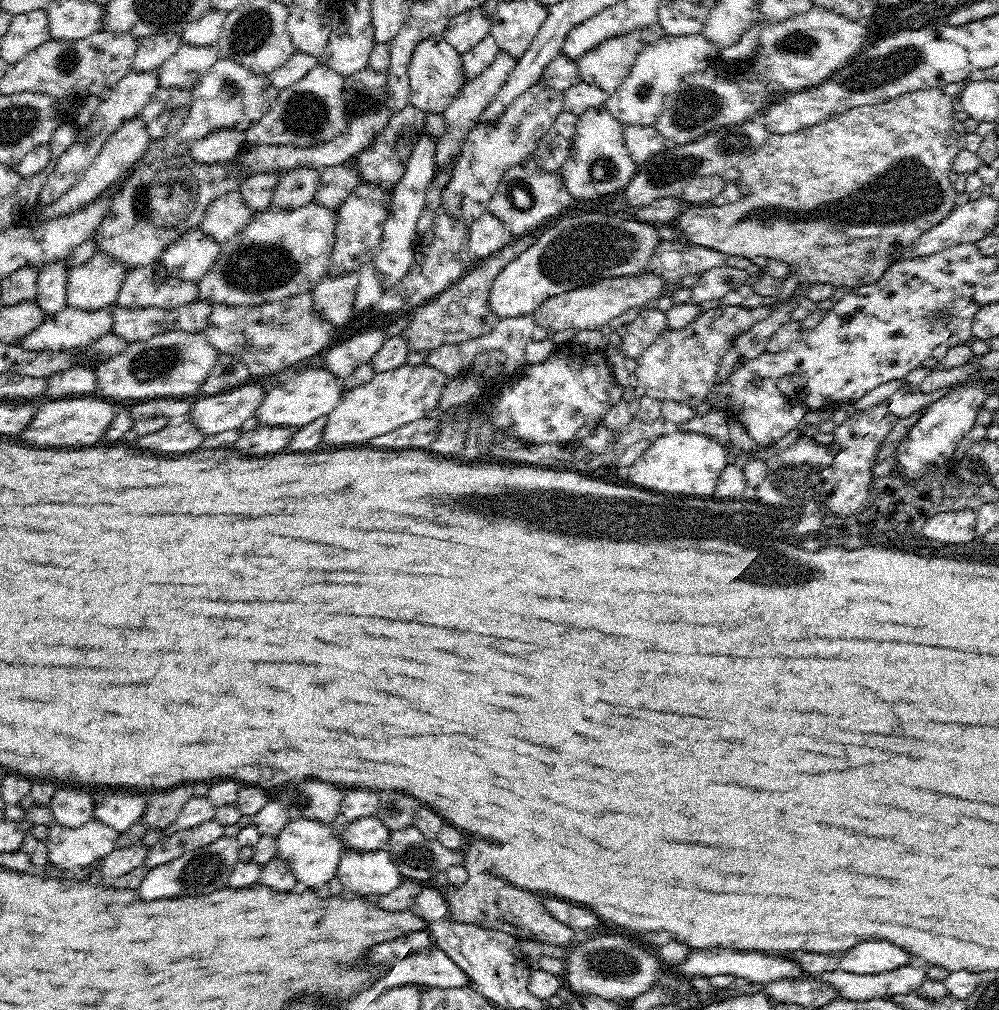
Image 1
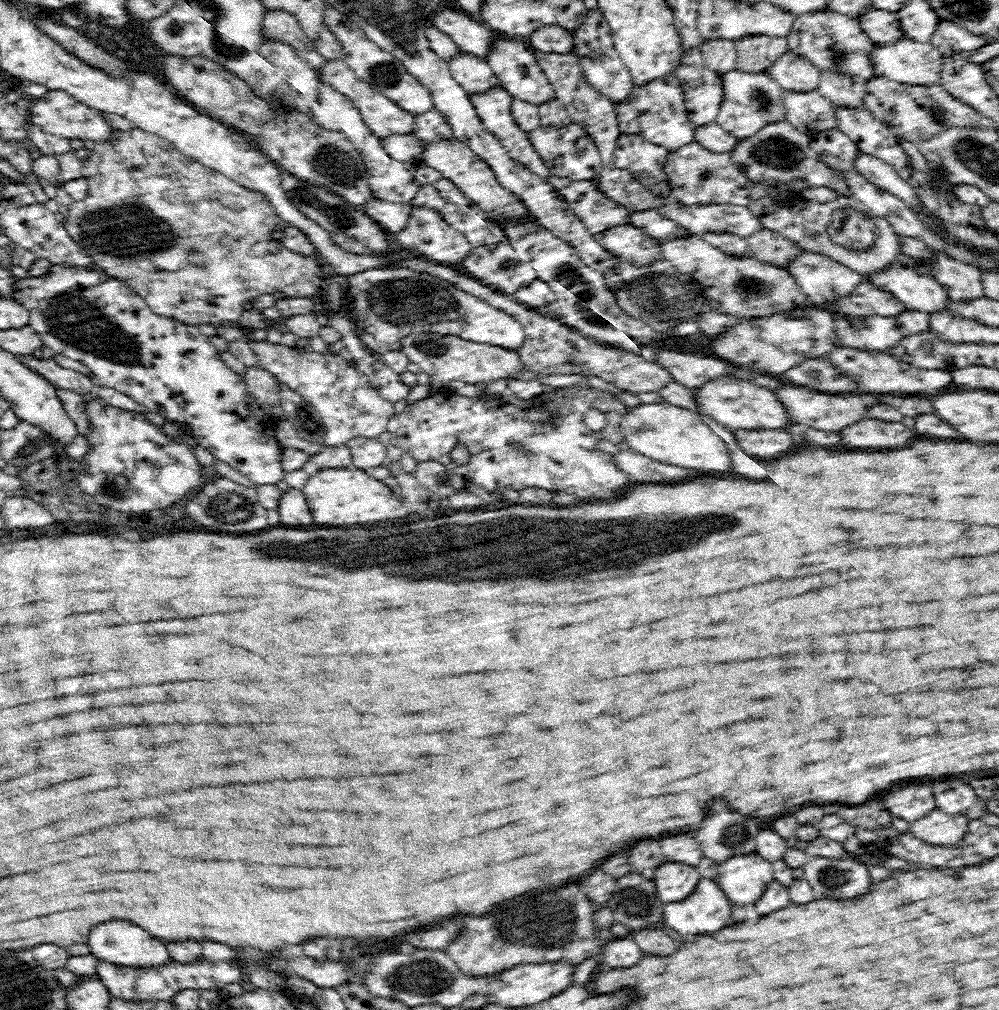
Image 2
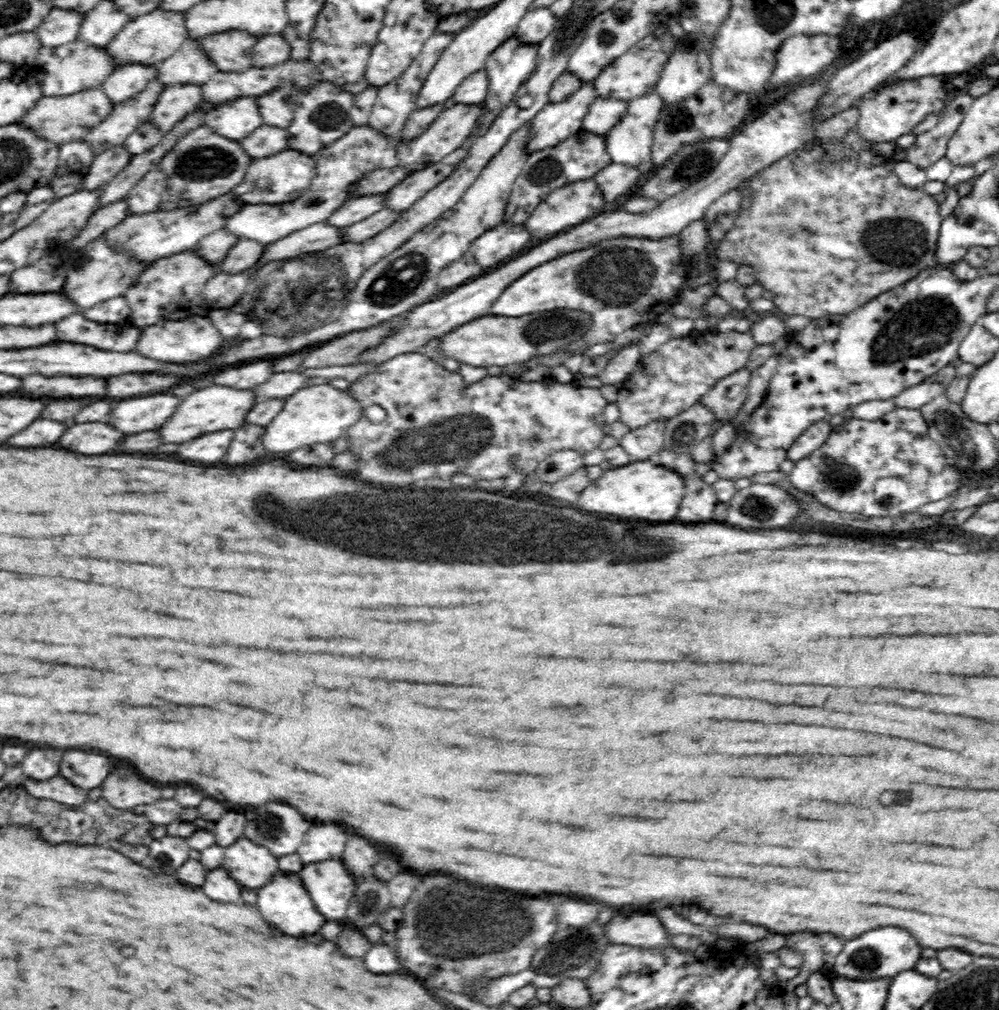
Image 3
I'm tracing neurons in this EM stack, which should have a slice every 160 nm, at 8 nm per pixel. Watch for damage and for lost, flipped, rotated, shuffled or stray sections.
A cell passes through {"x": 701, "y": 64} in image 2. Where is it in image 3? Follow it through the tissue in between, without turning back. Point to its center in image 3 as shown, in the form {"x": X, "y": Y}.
{"x": 276, "y": 107}

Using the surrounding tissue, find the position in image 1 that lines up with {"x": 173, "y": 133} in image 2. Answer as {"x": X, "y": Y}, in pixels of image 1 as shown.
{"x": 862, "y": 103}

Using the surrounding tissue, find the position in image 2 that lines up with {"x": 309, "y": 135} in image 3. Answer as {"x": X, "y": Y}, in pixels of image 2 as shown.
{"x": 672, "y": 135}

